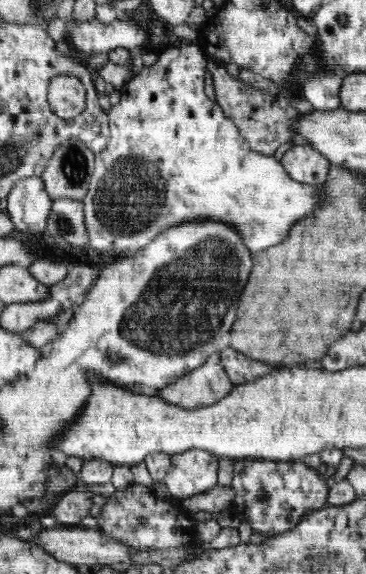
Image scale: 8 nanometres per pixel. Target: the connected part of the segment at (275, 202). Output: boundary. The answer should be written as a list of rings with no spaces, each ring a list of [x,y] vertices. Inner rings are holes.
[[[193,42],[190,45],[170,47],[158,57],[155,64],[144,67],[118,90],[121,100],[108,112],[110,129],[108,144],[100,154],[95,155],[95,171],[92,175],[92,182],[82,200],[86,234],[88,234],[88,224],[90,222],[96,224],[96,232],[92,232],[94,246],[88,247],[94,254],[109,256],[113,253],[134,251],[148,245],[154,236],[158,236],[168,226],[180,224],[181,221],[204,220],[205,217],[211,217],[211,220],[227,221],[227,224],[233,226],[239,232],[239,236],[242,236],[243,240],[247,242],[248,248],[252,248],[252,254],[256,254],[268,246],[282,242],[288,236],[288,230],[292,230],[293,226],[300,220],[314,215],[315,210],[323,203],[325,197],[323,196],[322,184],[304,184],[292,180],[280,161],[274,159],[273,156],[260,154],[259,151],[250,148],[238,127],[231,120],[228,120],[228,117],[223,114],[222,108],[206,95],[204,91],[206,68],[207,59],[201,52],[199,43]]]

